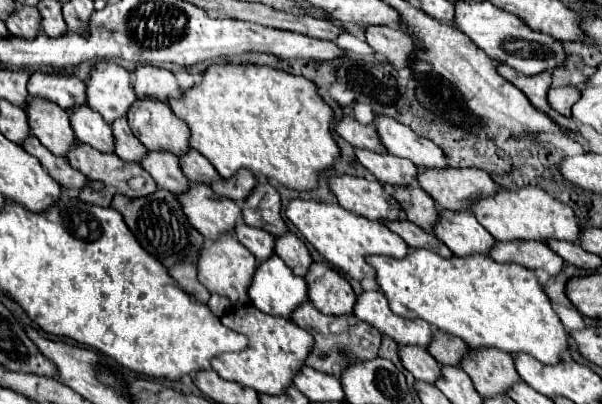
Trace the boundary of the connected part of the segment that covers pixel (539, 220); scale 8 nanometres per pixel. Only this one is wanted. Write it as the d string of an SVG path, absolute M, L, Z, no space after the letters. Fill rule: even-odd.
M525 187L521 191L499 191L495 197L479 199L471 207L477 221L497 239L497 241L541 241L559 239L569 243L579 243L581 227L569 205L555 201L551 195L537 187Z

